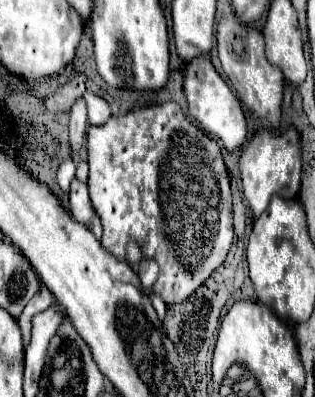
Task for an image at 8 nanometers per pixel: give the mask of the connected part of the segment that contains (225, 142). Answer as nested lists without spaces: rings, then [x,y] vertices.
[[[201,55],[201,57],[197,57],[197,61],[191,61],[187,65],[183,89],[185,89],[185,97],[187,97],[187,105],[189,105],[189,115],[197,121],[197,125],[209,137],[219,141],[227,151],[235,151],[237,147],[243,145],[243,141],[247,137],[247,123],[245,123],[241,103],[235,97],[235,93],[229,89],[229,85],[219,77],[209,55]]]

